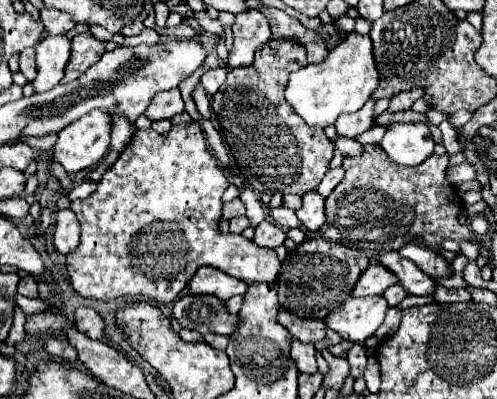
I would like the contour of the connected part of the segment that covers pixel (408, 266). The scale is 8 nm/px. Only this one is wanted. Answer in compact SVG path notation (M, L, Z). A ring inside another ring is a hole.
M382 252L376 256L376 260L398 278L398 284L408 294L430 296L434 292L436 282L428 274L418 270L418 266L414 266L414 262L402 258L398 252Z

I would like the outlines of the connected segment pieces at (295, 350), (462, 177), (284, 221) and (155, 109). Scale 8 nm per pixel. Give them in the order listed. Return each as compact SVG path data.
M294 338L294 340L290 342L290 358L294 360L298 372L306 372L306 374L318 372L314 344L304 344L304 342L298 342L298 340Z
M464 162L460 166L450 166L448 168L448 182L452 184L462 184L462 182L468 182L468 180L474 180L476 178L476 172L472 168L470 162Z
M286 206L270 208L268 216L270 216L270 218L274 220L274 224L280 226L280 228L298 228L298 226L300 226L300 222L298 222L298 218L296 218L296 212L290 210L290 208L286 208Z
M174 88L174 90L170 90L170 92L158 92L158 94L150 100L144 116L150 118L152 122L164 120L164 118L170 120L174 114L180 114L182 110L184 110L184 102L182 102L180 90Z

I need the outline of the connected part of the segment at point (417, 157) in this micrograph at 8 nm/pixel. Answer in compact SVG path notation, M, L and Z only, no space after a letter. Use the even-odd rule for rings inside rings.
M390 124L380 146L400 166L418 166L432 152L434 142L426 124Z

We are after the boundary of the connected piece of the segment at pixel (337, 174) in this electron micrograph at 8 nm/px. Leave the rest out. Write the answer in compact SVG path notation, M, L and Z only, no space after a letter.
M336 168L336 170L328 170L326 172L326 176L322 178L322 182L320 182L320 186L318 186L318 194L322 194L324 198L340 184L340 180L342 180L342 168Z

